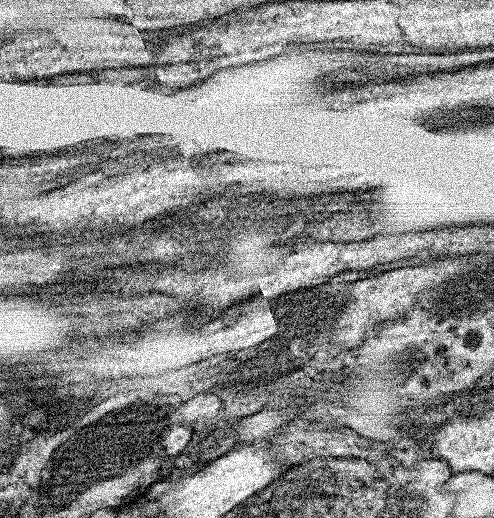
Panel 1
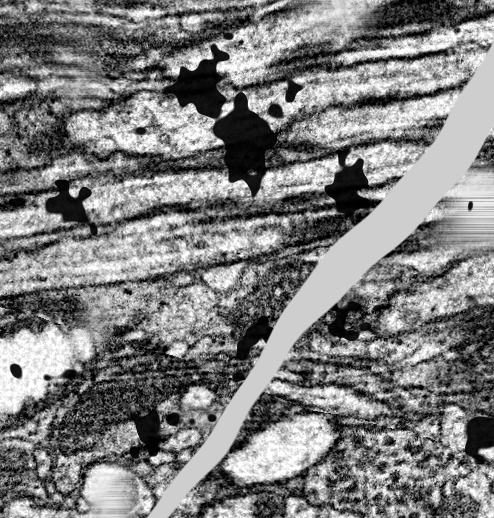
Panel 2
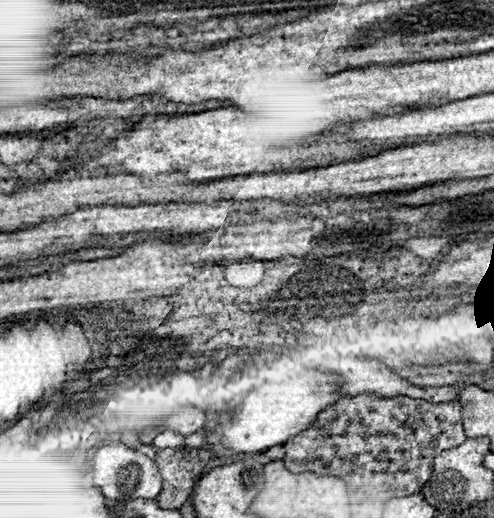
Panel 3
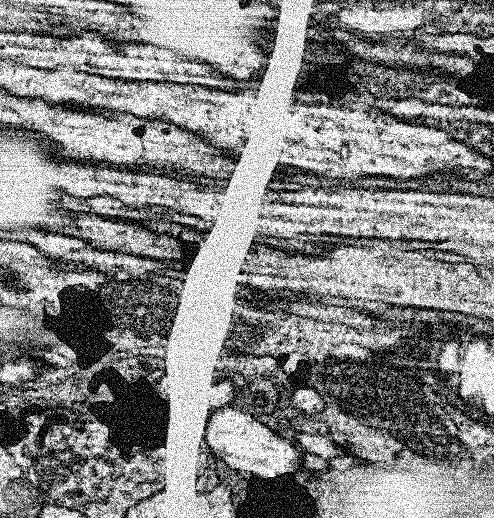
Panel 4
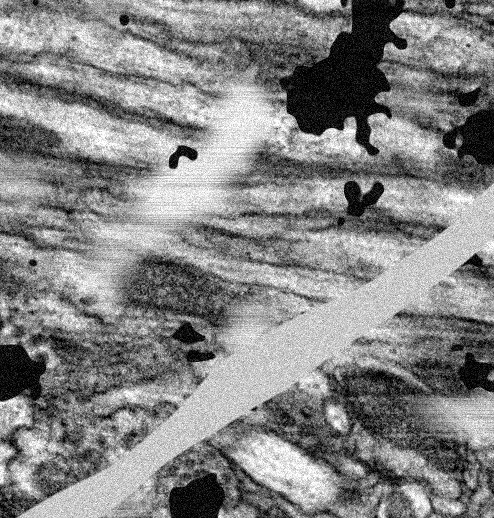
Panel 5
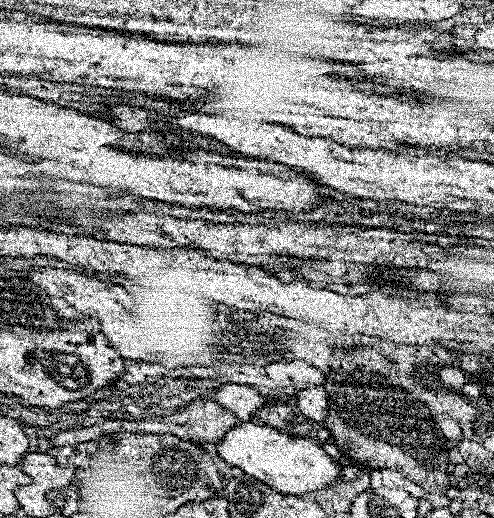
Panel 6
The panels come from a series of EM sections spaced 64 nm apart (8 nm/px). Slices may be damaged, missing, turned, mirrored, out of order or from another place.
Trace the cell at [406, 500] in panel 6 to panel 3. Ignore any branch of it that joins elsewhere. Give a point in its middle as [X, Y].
[123, 475]

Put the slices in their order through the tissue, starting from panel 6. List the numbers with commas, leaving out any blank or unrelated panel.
6, 1, 5, 4, 2, 3

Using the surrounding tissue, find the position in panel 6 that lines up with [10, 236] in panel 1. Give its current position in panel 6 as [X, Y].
[477, 197]

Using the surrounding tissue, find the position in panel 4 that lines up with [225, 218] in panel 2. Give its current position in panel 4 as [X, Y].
[273, 237]

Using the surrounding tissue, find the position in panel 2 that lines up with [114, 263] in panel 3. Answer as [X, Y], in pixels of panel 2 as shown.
[106, 239]

